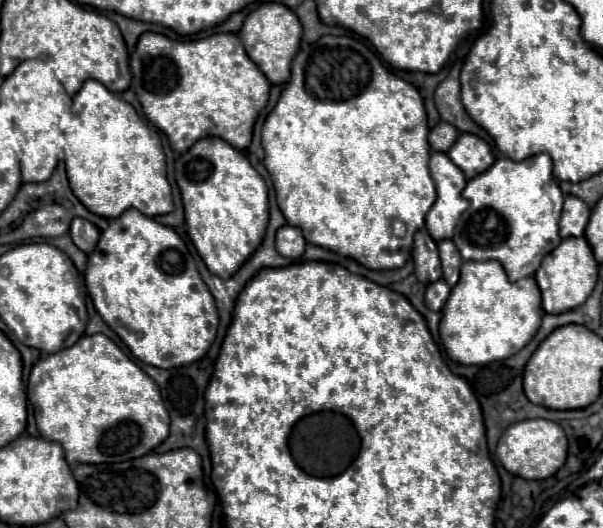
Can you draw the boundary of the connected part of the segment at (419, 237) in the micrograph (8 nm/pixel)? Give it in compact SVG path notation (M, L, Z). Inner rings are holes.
M425 229L415 234L412 259L416 265L416 277L421 283L429 284L441 278L437 244Z

